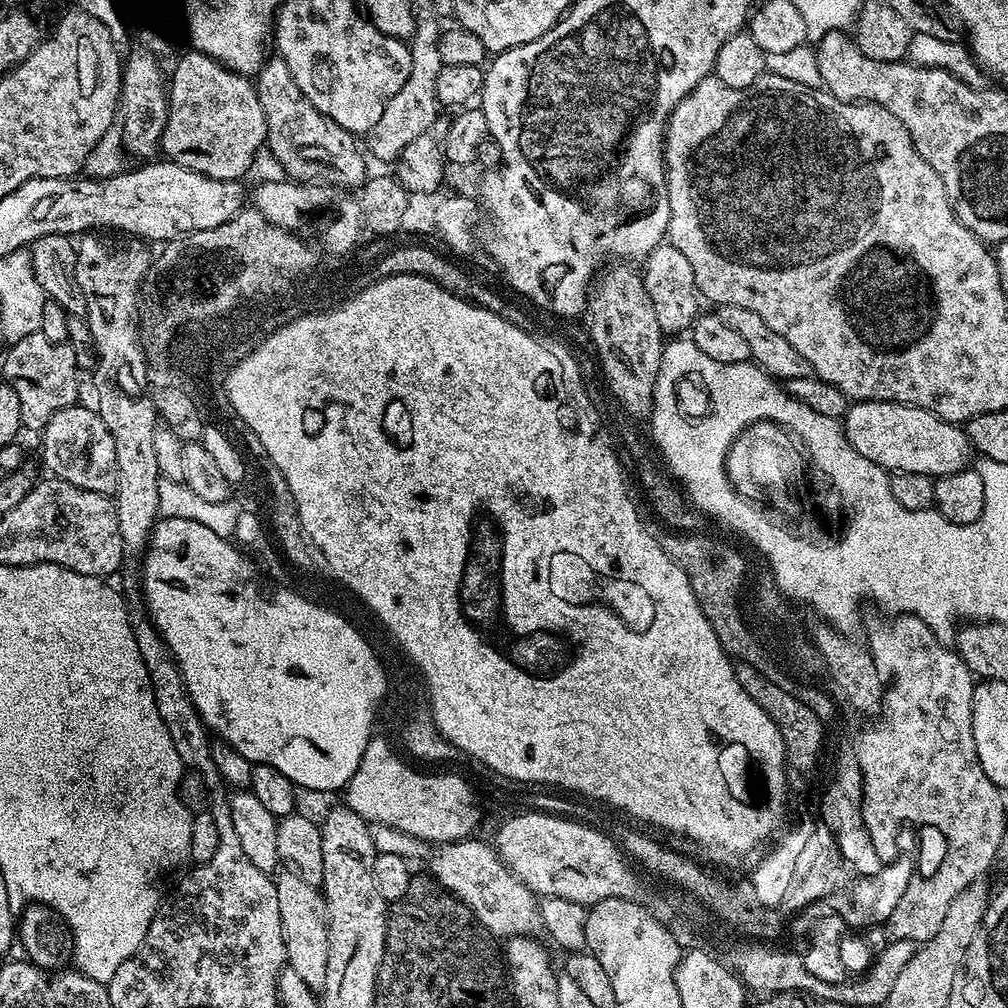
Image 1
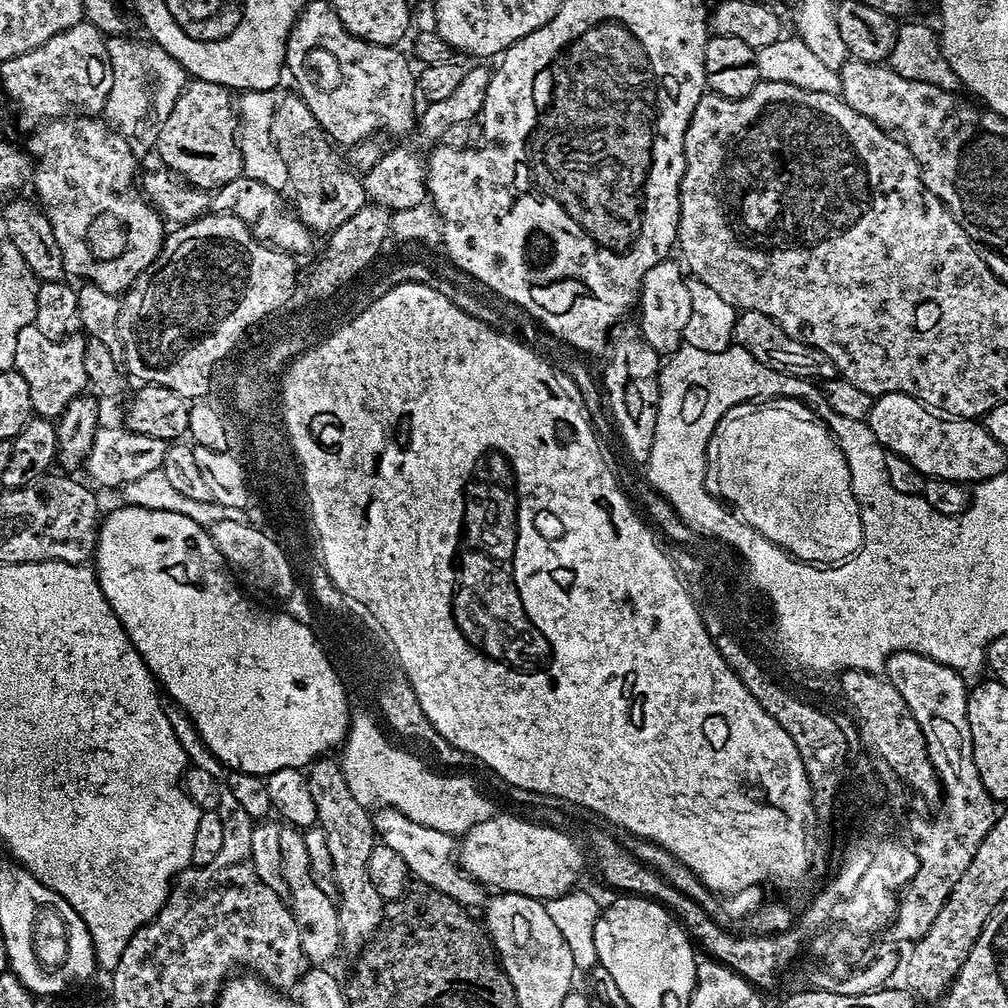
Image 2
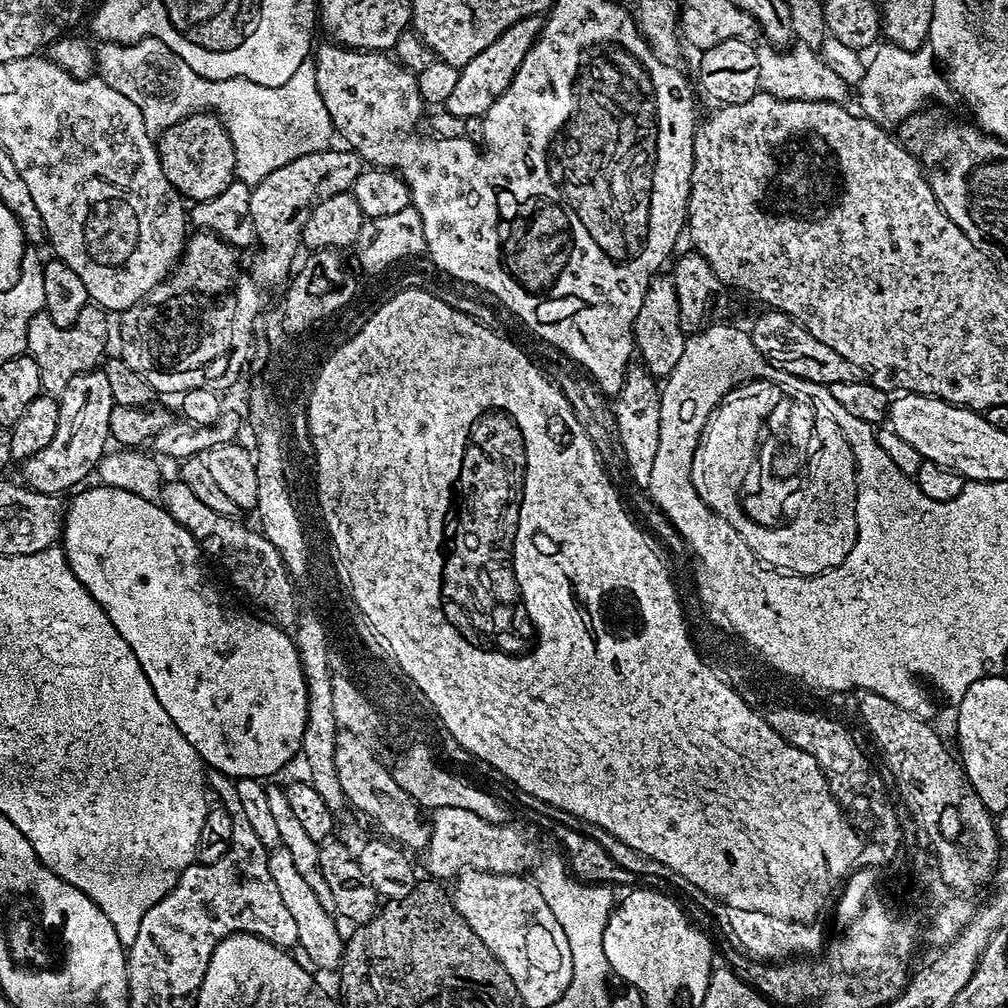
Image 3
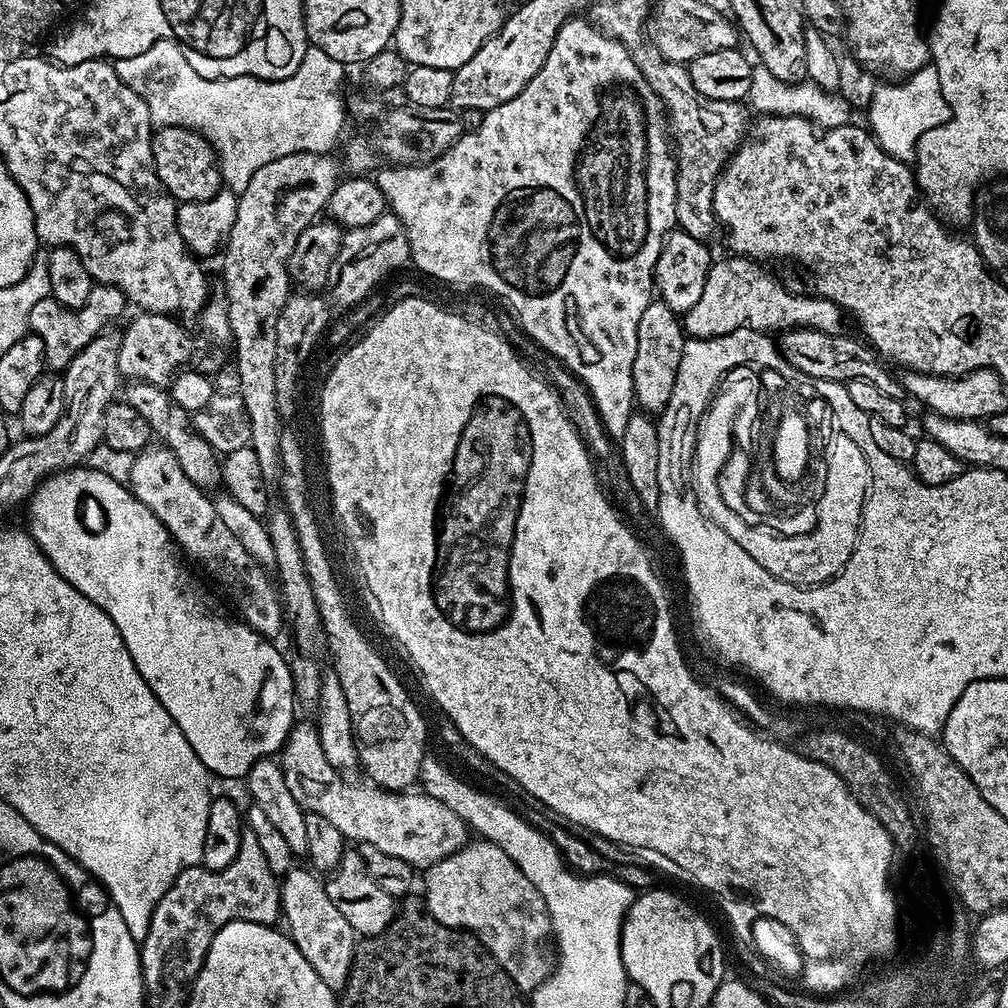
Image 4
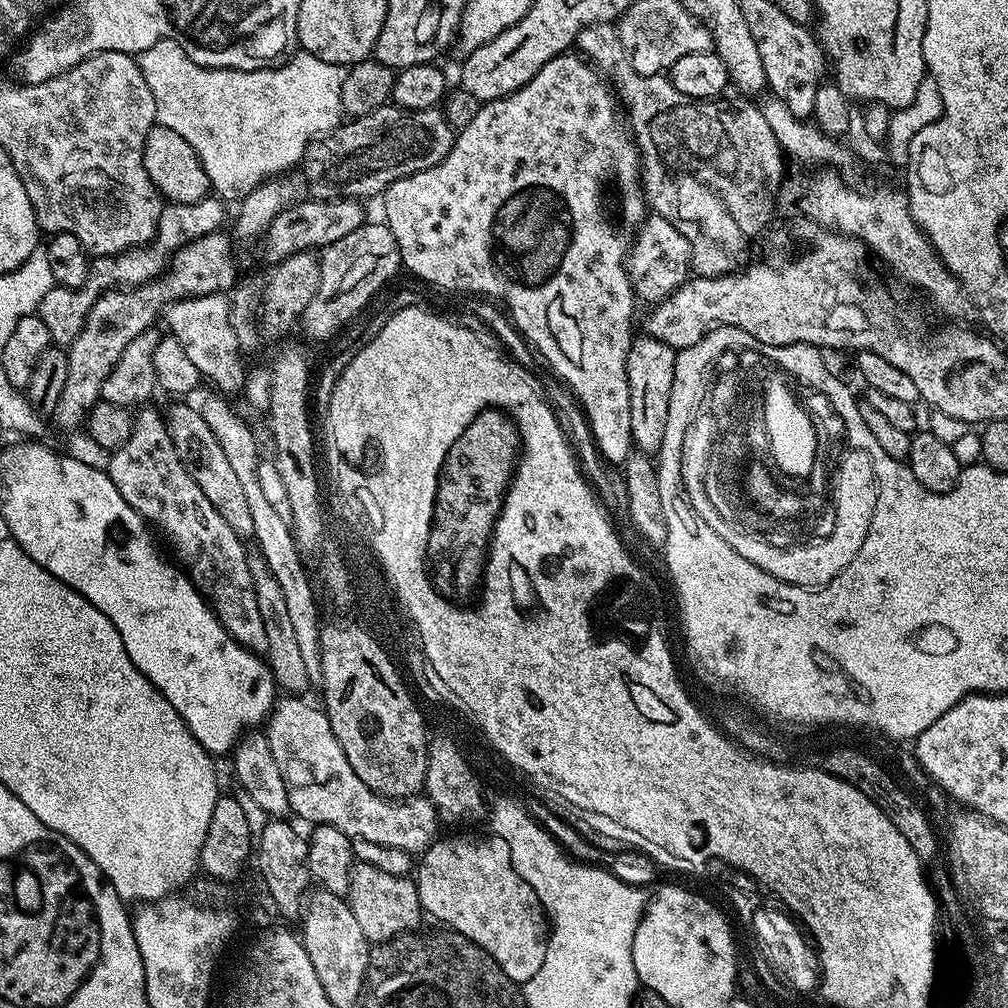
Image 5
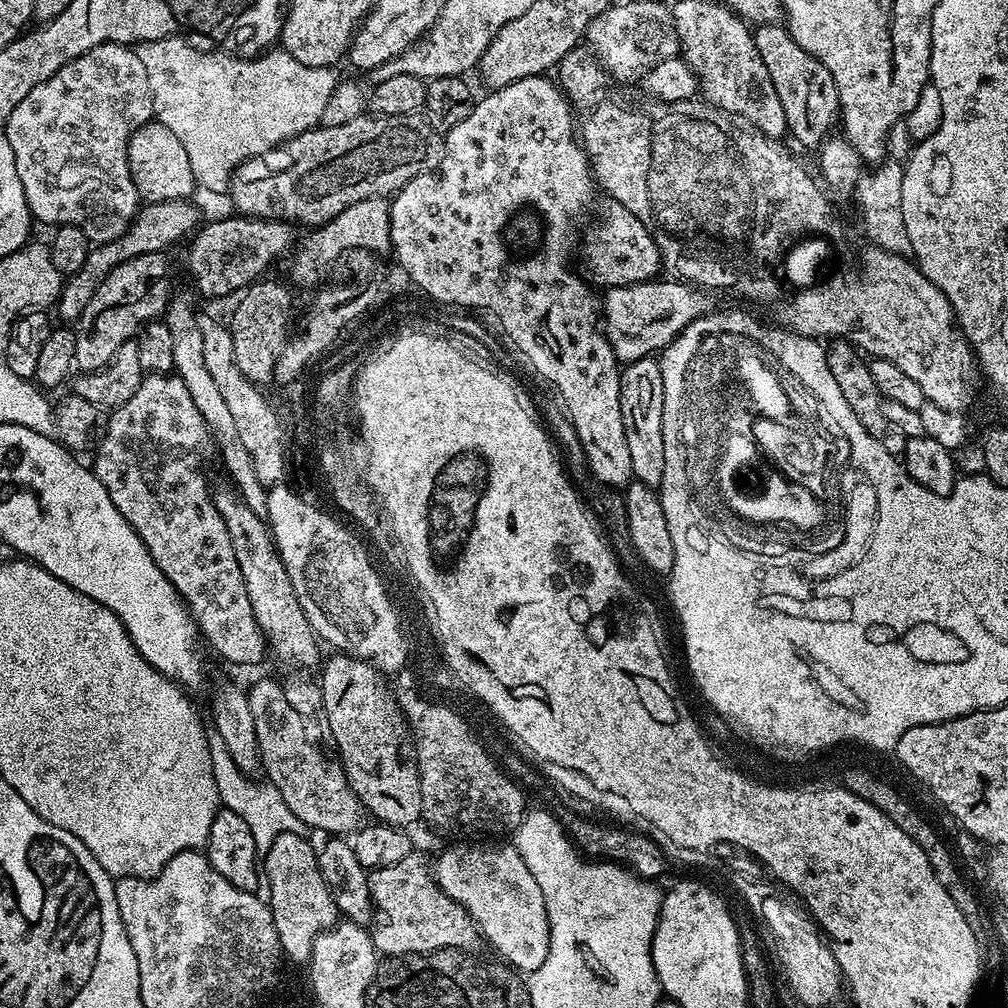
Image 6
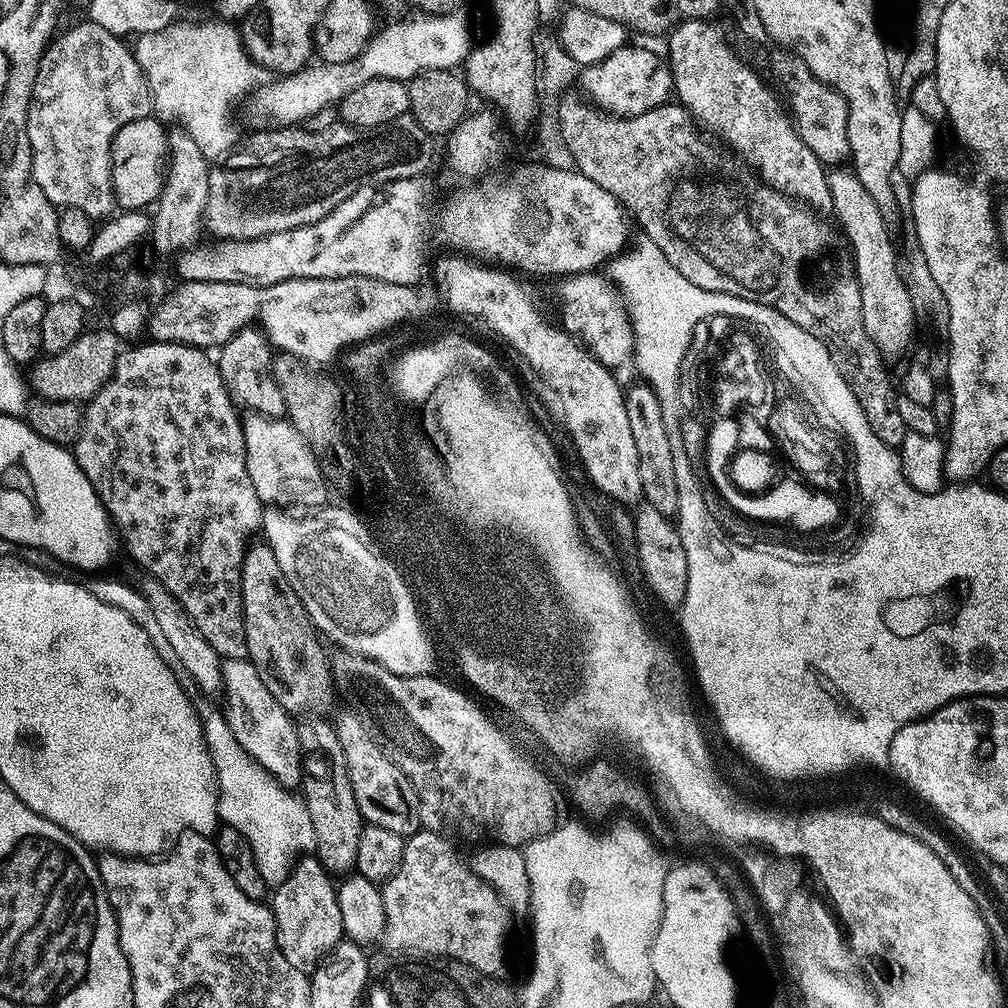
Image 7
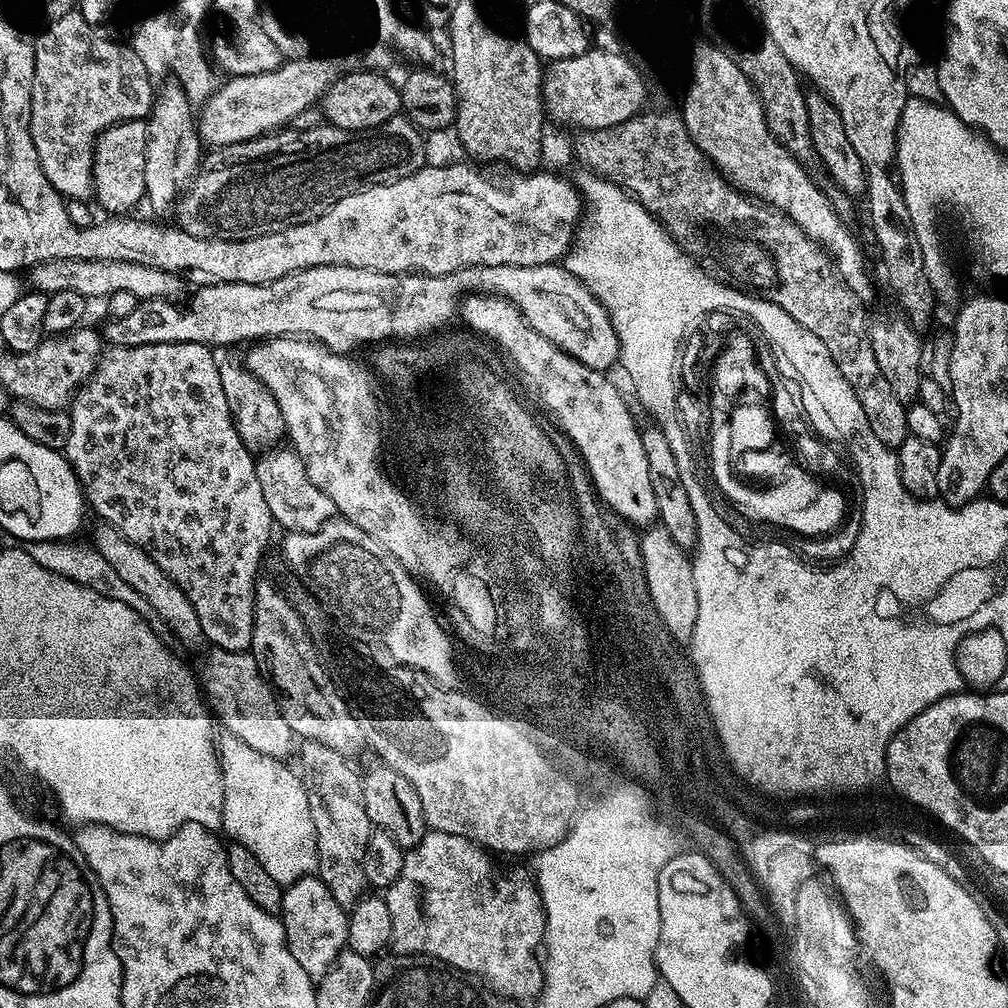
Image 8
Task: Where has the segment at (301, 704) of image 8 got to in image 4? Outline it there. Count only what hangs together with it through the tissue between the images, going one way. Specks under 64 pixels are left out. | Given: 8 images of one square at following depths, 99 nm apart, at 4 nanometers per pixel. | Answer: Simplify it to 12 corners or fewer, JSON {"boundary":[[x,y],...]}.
{"boundary":[[133,380],[122,400],[172,451],[182,474],[221,487],[221,457],[167,387]]}

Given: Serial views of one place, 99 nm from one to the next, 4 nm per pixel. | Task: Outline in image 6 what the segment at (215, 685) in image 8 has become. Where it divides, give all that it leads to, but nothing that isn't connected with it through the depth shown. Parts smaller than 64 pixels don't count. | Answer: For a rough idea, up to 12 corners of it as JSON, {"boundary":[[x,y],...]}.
{"boundary":[[279,679],[247,689],[262,772],[309,829],[355,833],[360,799]]}

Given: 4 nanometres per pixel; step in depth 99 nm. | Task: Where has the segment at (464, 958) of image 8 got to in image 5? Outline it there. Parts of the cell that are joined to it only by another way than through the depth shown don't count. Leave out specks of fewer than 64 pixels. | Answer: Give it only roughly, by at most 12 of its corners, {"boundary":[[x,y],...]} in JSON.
{"boundary":[[353,863],[346,899],[372,946],[417,931],[415,879]]}

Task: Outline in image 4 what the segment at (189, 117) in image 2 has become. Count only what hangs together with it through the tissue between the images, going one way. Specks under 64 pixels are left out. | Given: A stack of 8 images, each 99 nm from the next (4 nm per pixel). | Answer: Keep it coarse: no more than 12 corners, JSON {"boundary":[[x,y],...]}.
{"boundary":[[157,127],[152,157],[177,202],[221,191],[220,165],[190,128]]}

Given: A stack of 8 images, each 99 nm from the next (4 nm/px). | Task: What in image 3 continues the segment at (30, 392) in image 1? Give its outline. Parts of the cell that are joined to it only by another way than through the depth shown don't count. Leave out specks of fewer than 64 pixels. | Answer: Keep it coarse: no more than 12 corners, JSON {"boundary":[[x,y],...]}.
{"boundary":[[85,306],[68,328],[30,318],[26,352],[40,387],[59,394],[91,372],[108,344],[105,309]]}

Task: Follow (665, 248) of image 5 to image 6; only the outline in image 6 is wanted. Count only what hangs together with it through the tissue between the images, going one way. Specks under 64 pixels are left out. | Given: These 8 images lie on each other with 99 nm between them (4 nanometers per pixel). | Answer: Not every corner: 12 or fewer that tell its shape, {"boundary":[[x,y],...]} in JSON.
{"boundary":[[612,202],[585,236],[604,286],[643,284],[662,268],[648,225]]}

